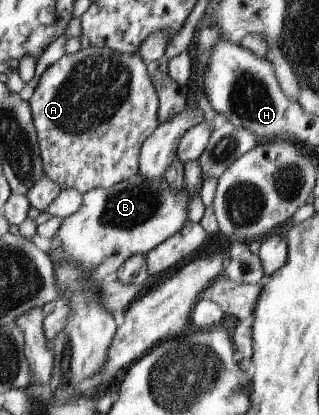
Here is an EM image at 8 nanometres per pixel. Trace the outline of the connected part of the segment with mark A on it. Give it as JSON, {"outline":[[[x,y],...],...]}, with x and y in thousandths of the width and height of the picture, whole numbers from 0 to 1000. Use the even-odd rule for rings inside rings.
{"outline":[[[301,111],[254,113],[229,130],[201,130],[179,149],[157,157],[129,181],[125,193],[91,239],[97,272],[103,275],[103,296],[116,318],[122,359],[132,378],[138,419],[172,436],[194,458],[229,453],[248,465],[273,465],[298,453],[335,455],[392,436],[408,427],[436,419],[436,369],[451,340],[486,316],[495,304],[492,263],[498,263],[498,234],[486,207],[461,176],[461,159],[448,140],[429,128],[420,135],[389,135],[379,128],[361,128],[342,116],[304,116]]]}

